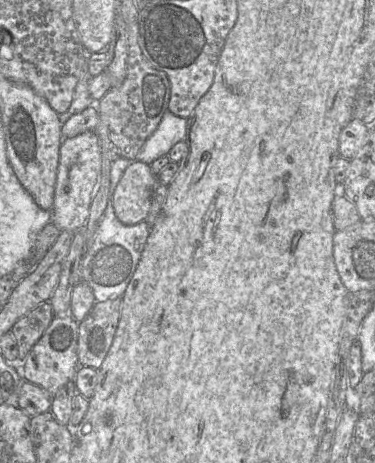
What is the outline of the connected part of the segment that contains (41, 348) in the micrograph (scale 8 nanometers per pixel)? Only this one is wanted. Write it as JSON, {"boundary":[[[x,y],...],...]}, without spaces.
{"boundary":[[[71,315],[54,317],[41,338],[32,347],[23,367],[23,379],[40,386],[51,397],[70,381],[74,381],[80,367],[77,353],[77,322]]]}

